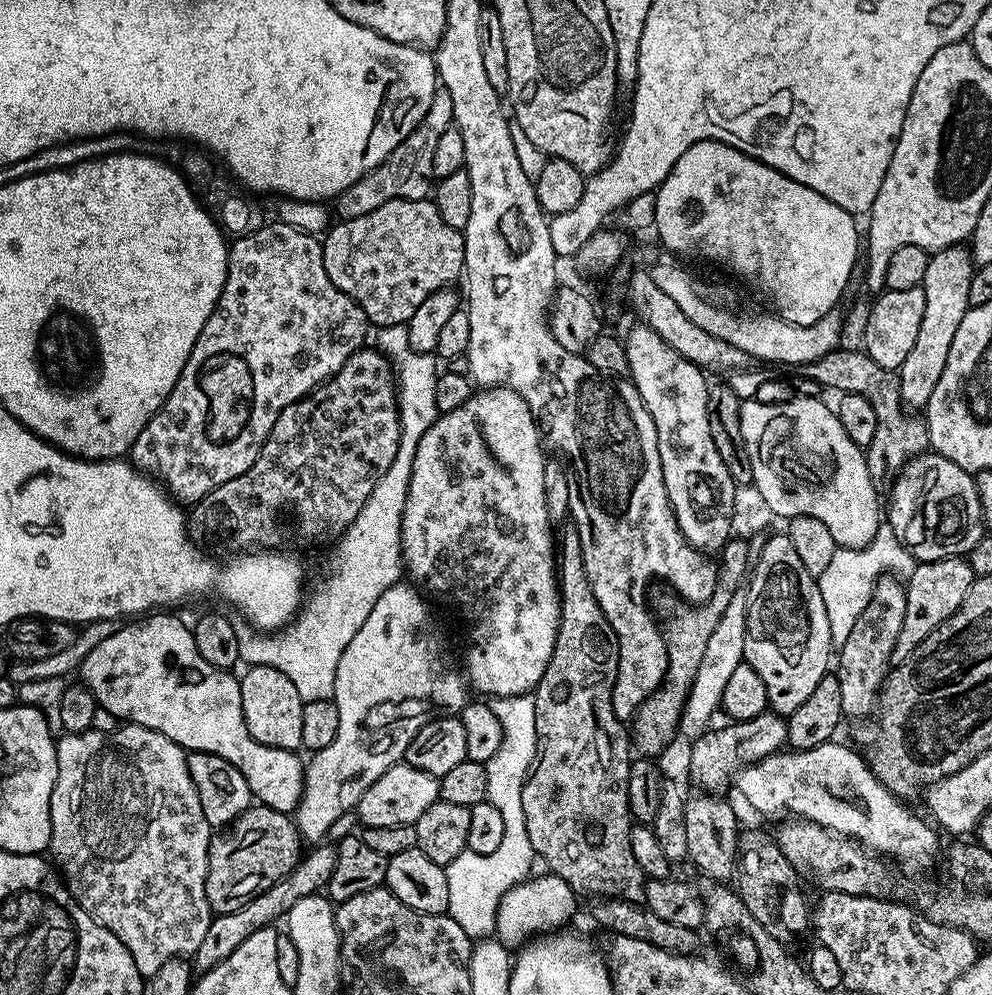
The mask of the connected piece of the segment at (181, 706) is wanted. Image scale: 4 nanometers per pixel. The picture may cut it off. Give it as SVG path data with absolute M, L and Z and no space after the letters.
M148 614L143 618L137 619L135 622L125 623L124 628L119 630L118 634L113 634L110 638L105 638L94 650L86 656L85 660L79 664L78 675L85 688L94 694L97 705L101 709L104 708L112 716L117 716L117 721L131 722L140 724L143 728L154 730L158 734L166 734L166 738L170 738L180 748L188 752L209 752L218 758L226 758L226 762L230 762L230 766L234 766L242 774L242 778L246 778L246 782L250 786L253 797L259 803L264 804L267 808L273 808L279 812L295 813L296 807L300 805L300 795L304 789L304 765L303 759L296 757L297 753L291 748L275 748L274 746L266 746L262 742L258 742L250 734L250 730L246 730L246 718L242 714L242 690L240 682L231 671L223 668L215 668L210 666L210 662L206 662L206 658L202 658L202 654L198 654L198 646L194 646L194 634L191 627L186 623L183 624L176 616L168 616L172 614Z

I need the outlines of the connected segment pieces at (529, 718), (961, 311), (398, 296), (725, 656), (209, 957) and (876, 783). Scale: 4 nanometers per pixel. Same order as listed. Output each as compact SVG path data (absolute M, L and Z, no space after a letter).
M531 695L498 696L491 701L498 722L502 722L502 746L498 754L484 765L488 779L487 803L502 814L506 822L506 834L498 850L491 854L474 854L464 851L446 865L444 873L450 886L450 902L447 915L454 918L475 939L491 937L496 929L497 908L501 899L516 884L529 877L528 859L534 853L530 846L530 834L526 834L526 814L522 814L522 786L536 758L536 727L534 726L534 702Z
M964 246L944 248L940 252L931 253L928 257L926 278L922 285L926 294L926 310L922 314L922 326L918 329L918 339L914 341L914 347L910 350L910 354L906 354L906 362L902 362L898 370L900 393L905 409L927 409L930 394L934 394L934 386L938 386L942 370L946 370L950 342L954 342L954 334L958 334L958 326L970 307L968 299L973 271L971 251Z
M431 199L423 200L391 200L382 206L378 206L378 210L370 210L370 214L362 214L353 220L341 219L340 224L333 223L327 229L326 235L322 240L324 249L324 265L326 266L326 274L330 276L332 286L340 292L345 292L350 299L354 300L363 310L365 321L369 325L381 324L387 326L389 324L407 325L408 320L414 314L414 310L418 310L418 306L422 306L422 302L426 302L426 298L430 298L430 294L440 291L441 288L451 285L452 279L456 275L465 271L464 267L464 238L461 229L454 226L446 226L446 222L442 222L442 214L438 214L435 203Z
M743 591L734 594L734 598L730 598L730 606L726 606L726 610L722 610L722 614L718 618L718 626L714 626L714 634L710 634L710 638L706 642L706 651L702 654L702 662L698 665L698 672L694 674L694 682L690 686L690 694L684 703L684 709L680 711L680 719L678 721L679 735L688 736L687 738L695 738L709 731L712 715L718 712L720 708L720 699L726 690L726 682L730 682L730 674L734 674L734 670L738 670L738 666L744 663L744 647L746 646L746 602L747 595Z
M320 842L309 848L312 849L309 852L307 849L303 853L300 863L294 866L294 870L290 870L290 874L274 882L270 890L258 894L258 898L250 898L250 902L246 902L246 906L238 910L213 915L210 930L206 930L206 938L202 938L202 946L198 946L198 950L194 953L194 968L197 973L206 973L214 966L218 966L218 962L230 958L230 954L234 954L234 950L238 950L238 946L242 946L242 942L246 942L246 938L254 934L254 930L275 925L277 923L275 920L279 916L280 919L287 917L294 902L323 893L327 889L330 874L334 874L334 866L338 862L336 849L328 842Z
M829 742L801 752L781 750L765 755L765 760L749 768L748 765L741 767L734 788L736 784L741 798L764 816L784 818L791 814L848 836L881 857L893 856L908 868L930 867L932 859L942 852L937 829L927 819L915 816L904 805L907 803L872 773L865 757L863 760L854 749L836 743Z

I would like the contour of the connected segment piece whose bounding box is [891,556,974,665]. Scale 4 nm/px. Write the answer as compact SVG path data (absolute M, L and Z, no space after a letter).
M955 556L945 560L935 560L929 564L920 562L915 567L912 577L906 580L908 609L906 618L902 622L902 630L898 634L898 642L892 651L891 663L893 665L910 659L914 650L918 650L918 646L922 642L926 642L926 638L932 631L938 626L942 626L942 622L946 622L946 618L950 618L956 613L958 606L962 606L962 602L966 598L966 590L970 590L974 579L967 559Z

